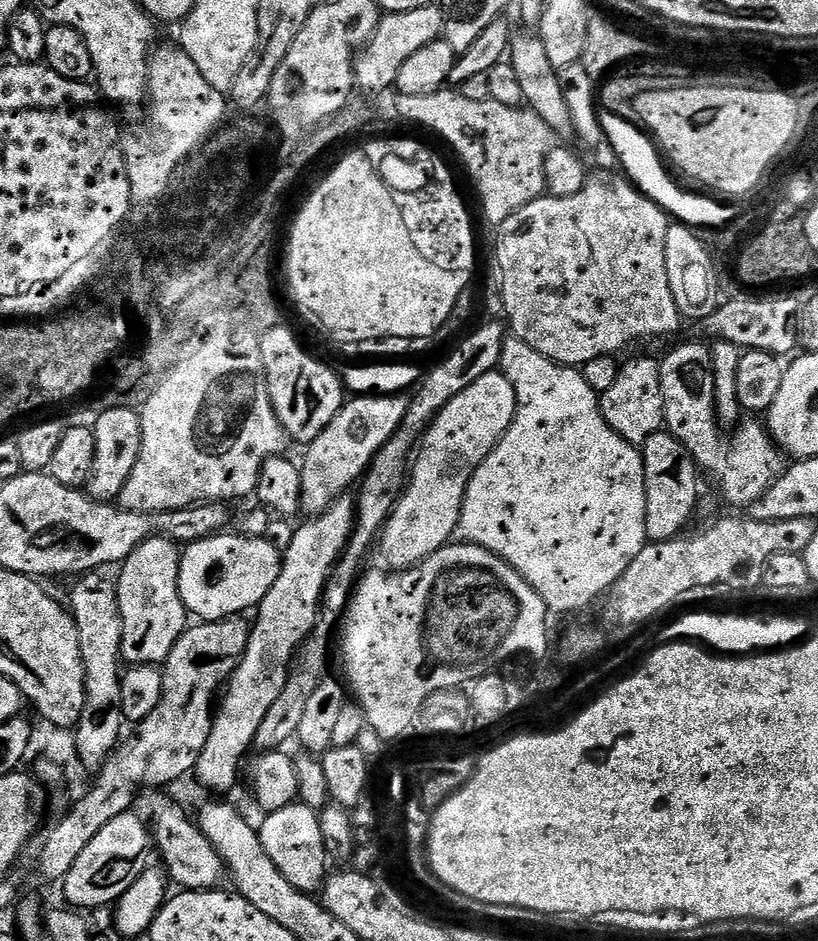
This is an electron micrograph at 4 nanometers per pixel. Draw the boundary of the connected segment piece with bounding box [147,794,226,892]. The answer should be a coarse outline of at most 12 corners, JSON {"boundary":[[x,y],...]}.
{"boundary":[[152,794],[154,848],[177,889],[207,892],[226,865],[199,823]]}

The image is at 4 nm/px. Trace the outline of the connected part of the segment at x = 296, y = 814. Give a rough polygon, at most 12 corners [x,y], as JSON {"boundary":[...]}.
{"boundary":[[317,809],[269,812],[258,831],[290,886],[319,893],[330,861]]}

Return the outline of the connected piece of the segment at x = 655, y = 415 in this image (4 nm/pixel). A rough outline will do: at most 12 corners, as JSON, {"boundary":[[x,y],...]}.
{"boundary":[[624,360],[602,418],[642,446],[665,427],[660,360]]}

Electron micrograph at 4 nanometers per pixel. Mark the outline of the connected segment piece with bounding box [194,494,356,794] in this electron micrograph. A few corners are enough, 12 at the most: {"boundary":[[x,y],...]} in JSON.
{"boundary":[[345,494],[289,538],[194,777],[224,794],[317,627],[356,527]]}

